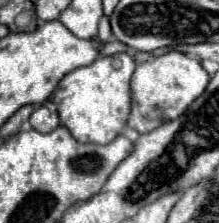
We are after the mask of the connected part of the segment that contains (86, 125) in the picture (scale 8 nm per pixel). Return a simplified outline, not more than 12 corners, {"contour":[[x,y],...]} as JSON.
{"contour":[[192,44],[100,56],[60,80],[52,102],[82,144],[142,136],[128,126],[138,64]]}

